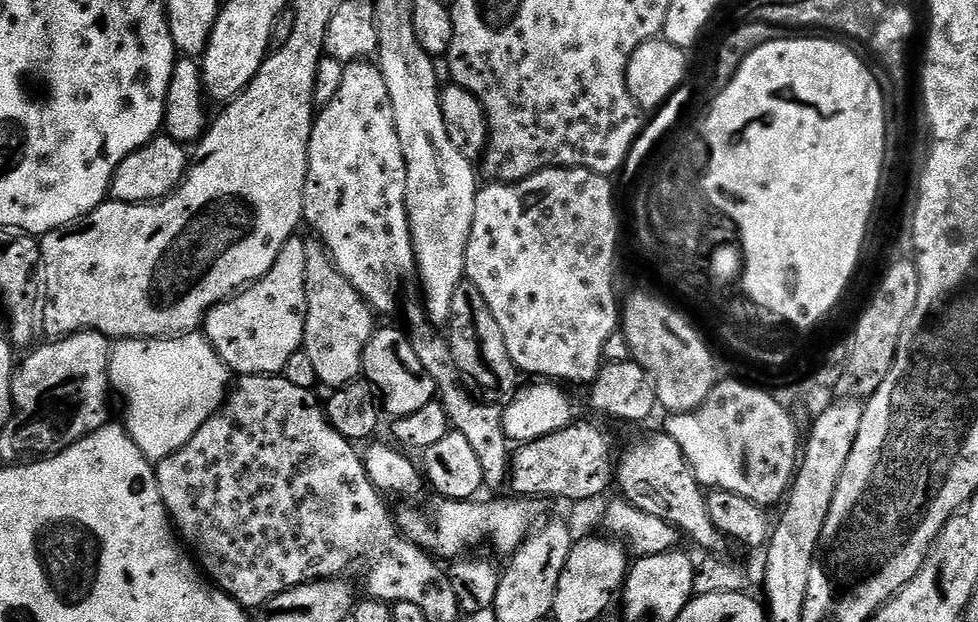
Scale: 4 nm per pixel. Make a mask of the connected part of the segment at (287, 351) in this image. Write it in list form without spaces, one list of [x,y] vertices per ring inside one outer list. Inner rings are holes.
[[[299,235],[291,236],[282,246],[274,266],[261,280],[254,280],[247,288],[215,304],[204,316],[202,335],[212,343],[212,349],[233,373],[240,376],[275,376],[283,373],[290,354],[301,351],[306,326],[306,246]]]

